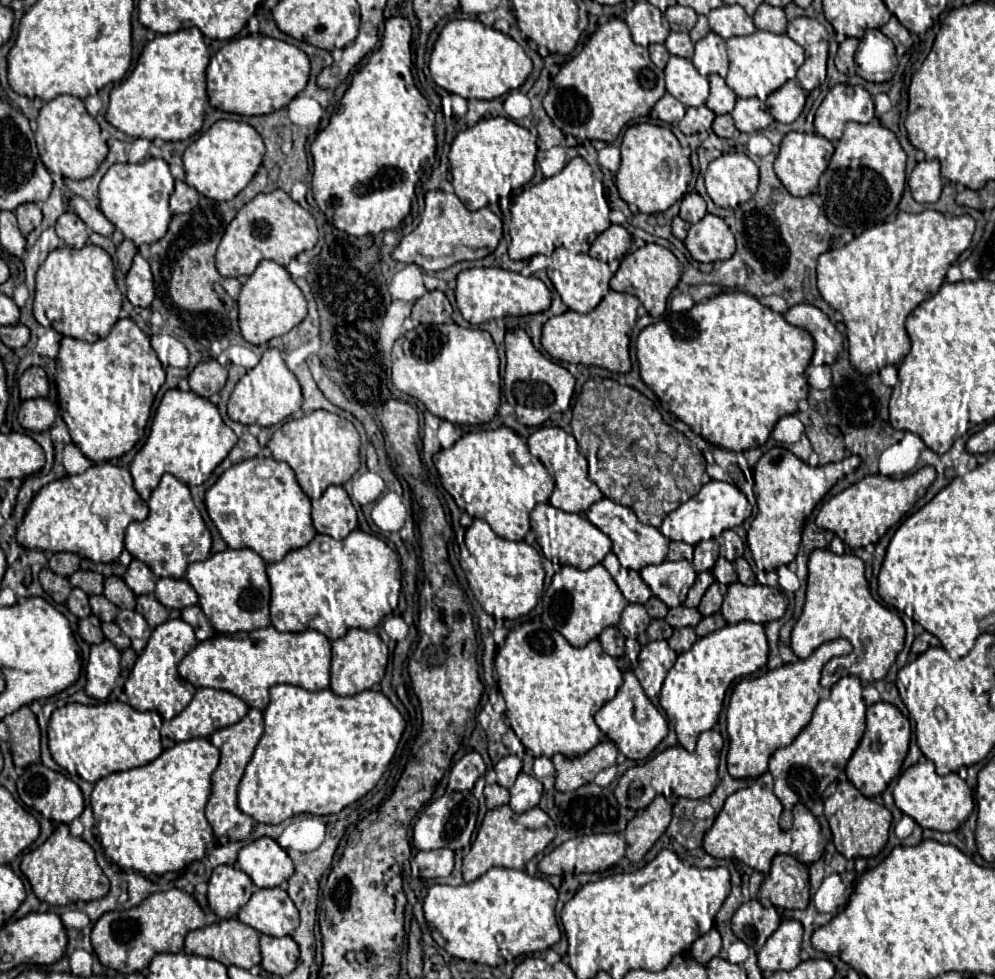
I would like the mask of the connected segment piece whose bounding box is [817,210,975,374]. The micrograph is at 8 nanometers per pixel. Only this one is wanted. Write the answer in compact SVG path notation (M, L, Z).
M935 210L921 214L899 212L893 222L885 222L865 230L843 248L833 248L817 260L817 288L823 300L843 314L849 340L849 360L859 372L879 372L883 366L899 364L909 352L909 336L905 332L905 318L927 298L935 296L945 280L947 268L971 244L975 220L971 216L947 218Z

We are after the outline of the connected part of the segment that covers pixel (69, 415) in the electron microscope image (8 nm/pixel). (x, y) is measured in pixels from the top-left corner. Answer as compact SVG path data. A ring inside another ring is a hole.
M125 318L113 326L107 338L93 344L63 338L55 362L59 406L63 406L71 440L93 462L107 462L129 452L145 434L153 400L165 382L165 368L151 348L149 336Z

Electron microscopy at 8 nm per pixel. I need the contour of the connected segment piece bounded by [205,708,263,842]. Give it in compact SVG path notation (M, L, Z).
M251 708L243 720L239 720L233 726L221 728L221 730L217 730L211 736L211 742L221 752L221 762L219 762L217 770L213 772L213 776L211 776L213 792L209 796L209 802L207 802L207 808L205 808L205 816L207 816L207 820L209 820L211 828L213 828L213 834L217 838L225 836L229 842L243 842L253 832L253 818L243 814L239 810L239 806L237 806L237 786L239 786L239 780L241 780L241 776L245 772L247 762L253 756L253 750L255 750L261 734L263 734L263 714L261 714L261 710Z

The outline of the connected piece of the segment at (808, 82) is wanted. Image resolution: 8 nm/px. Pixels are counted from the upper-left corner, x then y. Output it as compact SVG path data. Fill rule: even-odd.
M795 18L787 26L787 36L805 50L805 64L797 70L797 80L811 92L825 80L829 48L827 30L815 18Z

